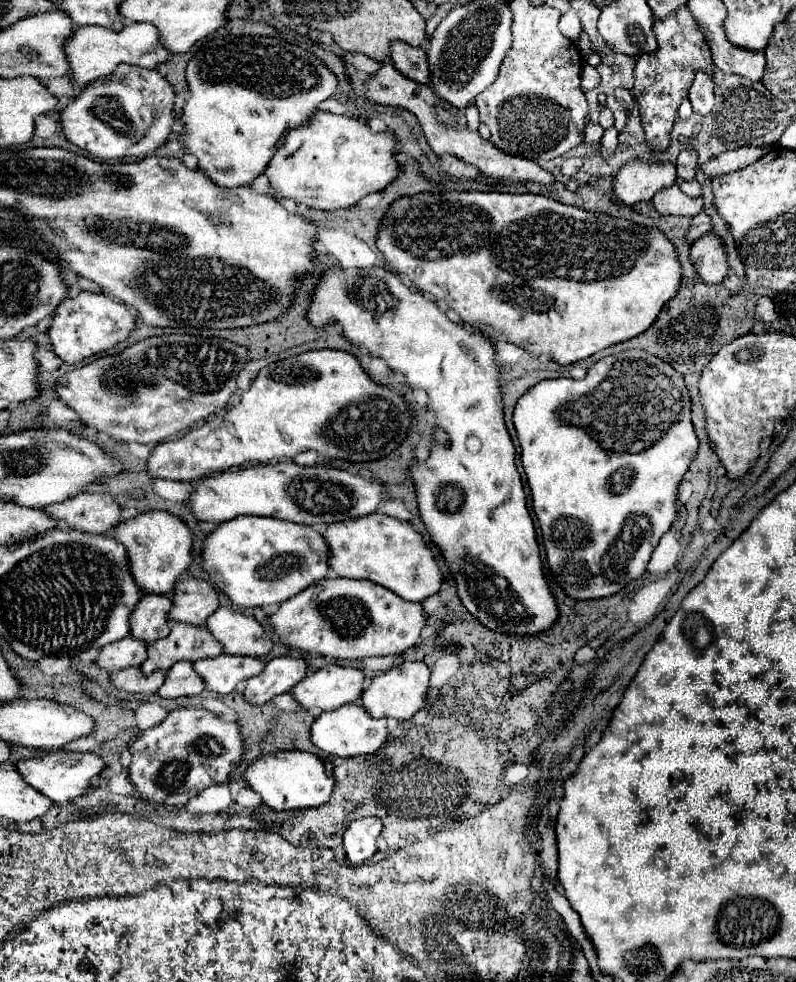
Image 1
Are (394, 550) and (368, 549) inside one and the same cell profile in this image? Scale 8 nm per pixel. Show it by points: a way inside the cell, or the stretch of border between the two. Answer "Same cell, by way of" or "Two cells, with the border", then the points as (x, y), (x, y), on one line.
Same cell, by way of (380, 557)

